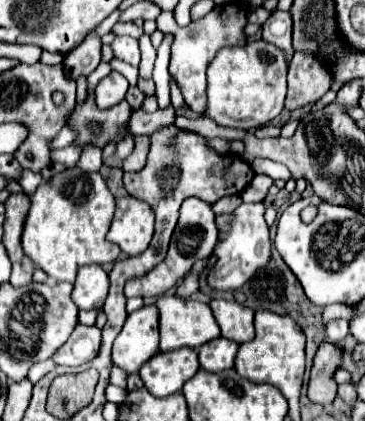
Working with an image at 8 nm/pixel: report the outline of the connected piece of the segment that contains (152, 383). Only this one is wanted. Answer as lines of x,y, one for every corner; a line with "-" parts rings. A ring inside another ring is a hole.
183,347
167,353
157,353
139,371
143,385
157,397
179,393
183,383
199,371
197,351

